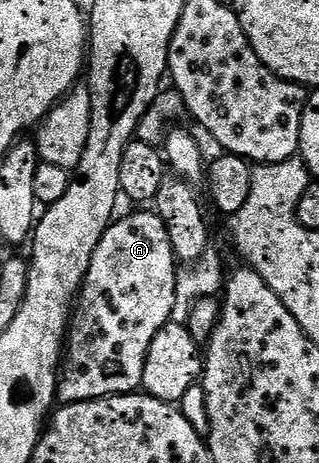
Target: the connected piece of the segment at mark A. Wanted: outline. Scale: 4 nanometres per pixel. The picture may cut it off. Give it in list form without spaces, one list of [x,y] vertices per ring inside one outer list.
[[[144,208],[141,214],[128,214],[125,218],[117,217],[102,236],[94,256],[90,260],[90,268],[84,277],[84,285],[80,287],[74,309],[70,315],[70,325],[66,331],[66,349],[62,355],[62,377],[57,381],[56,393],[61,403],[89,402],[95,398],[110,398],[114,394],[135,394],[144,385],[142,372],[146,368],[146,352],[150,352],[150,344],[154,336],[169,322],[172,309],[176,303],[176,279],[178,263],[170,248],[170,236],[166,236],[166,224],[151,209]]]

